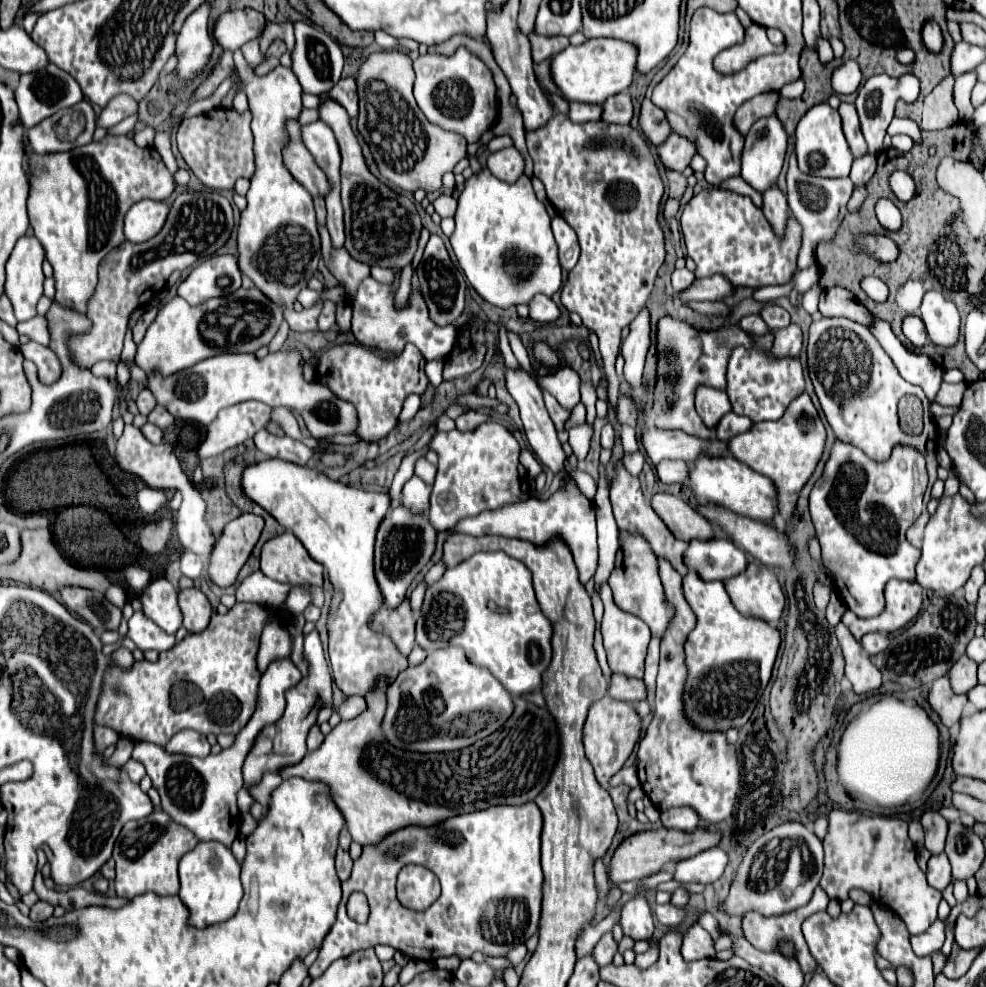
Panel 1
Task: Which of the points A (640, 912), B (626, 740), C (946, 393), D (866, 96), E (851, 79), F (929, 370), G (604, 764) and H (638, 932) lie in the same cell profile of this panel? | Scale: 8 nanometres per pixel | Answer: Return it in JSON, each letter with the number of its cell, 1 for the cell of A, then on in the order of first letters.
{"A":1,"B":2,"C":3,"D":4,"E":5,"F":6,"G":2,"H":1}

